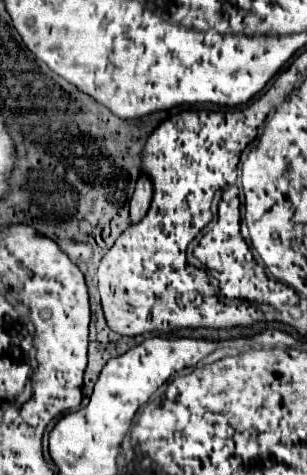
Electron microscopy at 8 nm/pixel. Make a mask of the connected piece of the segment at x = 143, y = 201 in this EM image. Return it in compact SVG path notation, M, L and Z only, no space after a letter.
M140 176L138 184L136 184L136 192L130 200L130 224L138 224L138 220L142 220L142 216L146 216L150 200L152 200L152 184L148 178Z

